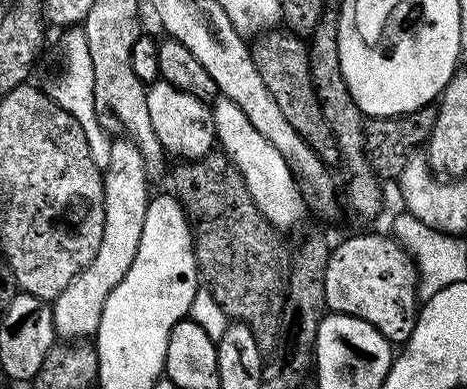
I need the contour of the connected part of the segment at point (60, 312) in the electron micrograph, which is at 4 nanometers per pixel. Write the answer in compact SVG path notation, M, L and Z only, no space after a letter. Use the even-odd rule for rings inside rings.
M119 137L111 142L109 165L104 169L104 223L103 238L95 259L63 291L52 304L56 336L61 339L89 339L99 327L103 315L103 303L107 295L119 287L119 279L127 275L135 251L139 251L139 238L143 234L143 223L146 222L146 207L150 200L147 193L149 182L144 165L144 157L135 142L127 137Z

